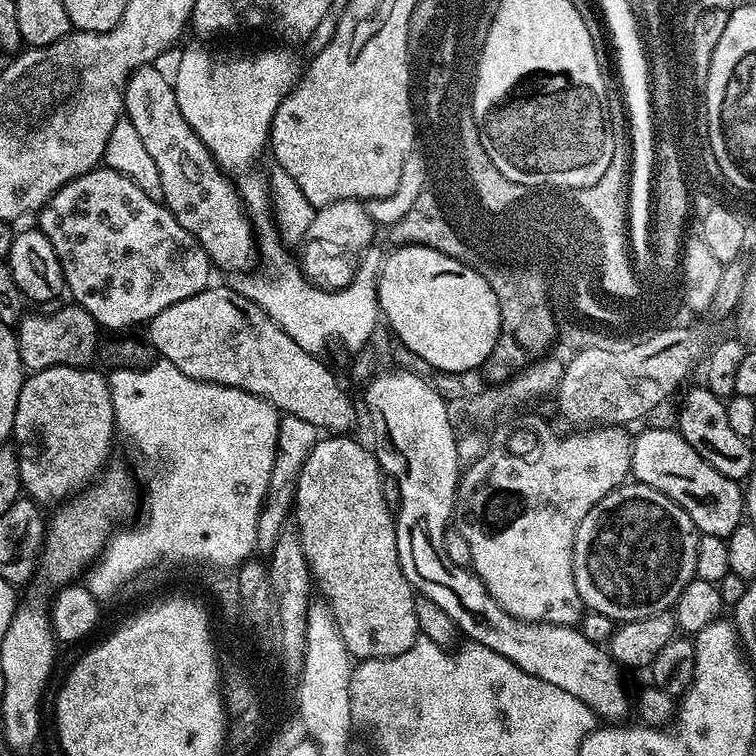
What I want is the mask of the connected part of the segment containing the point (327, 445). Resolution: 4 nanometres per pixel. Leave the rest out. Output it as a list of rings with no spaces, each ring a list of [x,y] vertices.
[[[332,434],[317,439],[314,450],[306,458],[296,483],[294,515],[301,531],[302,550],[311,568],[315,585],[337,618],[346,650],[357,661],[385,660],[406,654],[420,636],[418,614],[414,612],[417,593],[402,574],[398,562],[396,521],[384,497],[385,473],[375,451],[363,448],[348,434]]]

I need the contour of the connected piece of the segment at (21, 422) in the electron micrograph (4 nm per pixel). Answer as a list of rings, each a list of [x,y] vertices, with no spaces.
[[[54,366],[50,370],[34,372],[25,379],[18,394],[11,439],[16,443],[22,489],[41,506],[59,505],[85,491],[109,463],[108,451],[112,448],[112,436],[116,432],[116,411],[110,398],[107,375],[103,371],[95,372],[94,369],[92,366]]]

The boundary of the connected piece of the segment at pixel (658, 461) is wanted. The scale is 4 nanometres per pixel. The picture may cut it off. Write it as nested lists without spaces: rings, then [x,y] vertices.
[[[648,428],[635,433],[632,441],[632,471],[635,483],[645,484],[670,498],[694,522],[700,533],[706,536],[729,537],[746,516],[745,489],[726,474],[714,470],[679,431],[668,428]]]

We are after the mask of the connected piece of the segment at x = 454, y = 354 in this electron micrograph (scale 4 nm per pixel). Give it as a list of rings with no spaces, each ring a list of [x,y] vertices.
[[[408,244],[385,255],[376,293],[393,337],[421,361],[443,372],[479,369],[501,333],[499,302],[490,282],[470,266],[426,244]]]

